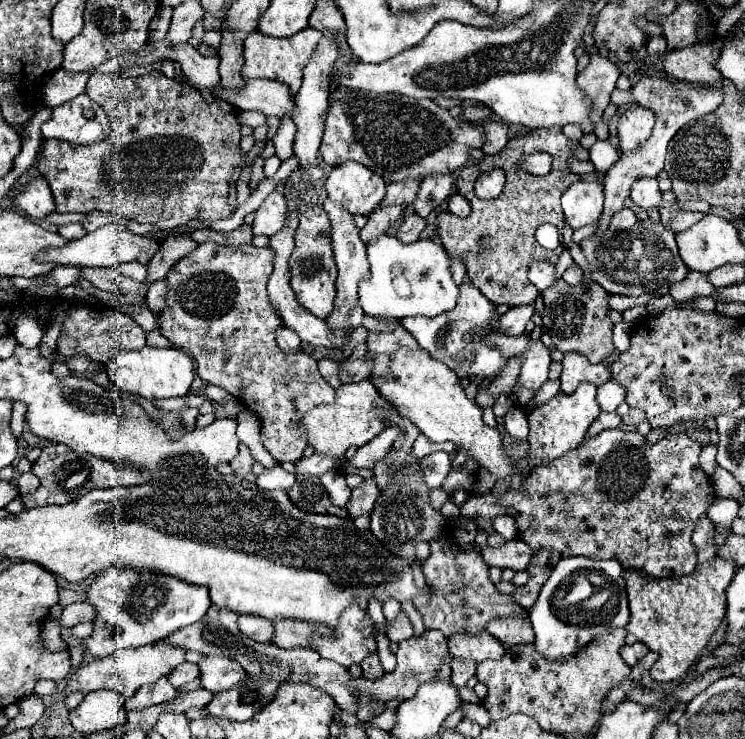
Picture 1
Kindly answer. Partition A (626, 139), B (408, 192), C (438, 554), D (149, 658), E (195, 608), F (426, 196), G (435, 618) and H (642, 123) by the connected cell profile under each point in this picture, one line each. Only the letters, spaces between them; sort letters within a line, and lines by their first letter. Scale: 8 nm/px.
A H
B
C G
D
E
F

